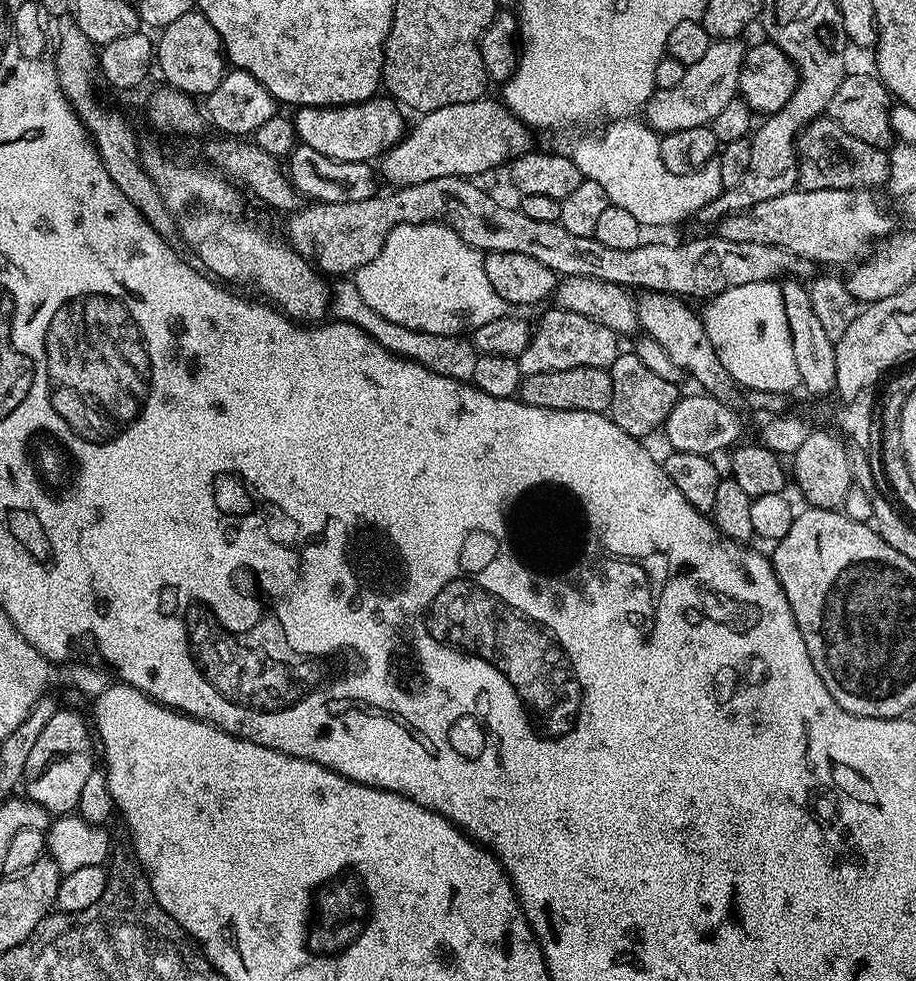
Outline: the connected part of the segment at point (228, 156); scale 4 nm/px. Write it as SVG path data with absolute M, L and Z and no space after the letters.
M221 135L220 140L208 140L204 144L204 156L209 160L211 167L220 175L226 177L236 185L237 189L249 192L257 196L264 204L277 208L283 214L297 212L302 207L302 197L292 181L288 179L285 165L281 157L274 154L266 154L251 139L237 138L234 136Z

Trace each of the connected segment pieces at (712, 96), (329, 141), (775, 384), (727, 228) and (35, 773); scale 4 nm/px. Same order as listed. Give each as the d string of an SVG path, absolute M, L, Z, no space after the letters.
M743 39L713 40L706 55L693 64L687 65L686 75L678 86L670 90L657 88L643 105L642 116L649 128L657 134L694 130L694 126L711 125L728 103L737 99L740 91L740 75L746 44Z
M373 98L361 104L344 104L341 108L302 108L294 112L296 139L299 143L326 154L338 162L372 162L393 148L404 136L405 113L391 99Z
M776 280L727 288L707 304L702 319L710 346L714 346L714 354L718 354L722 366L726 366L741 389L789 394L801 387L798 365L794 362L794 342L790 342L790 326L786 326L786 306Z
M863 188L814 190L813 192L793 190L786 194L778 194L778 198L770 198L767 202L758 202L758 206L750 206L744 212L732 212L719 221L718 235L730 242L758 242L766 246L787 248L796 256L813 261L817 265L848 264L847 266L852 266L863 261L873 251L877 242L891 236L894 232L892 220L888 217L887 210L876 201L876 196L875 191Z
M61 707L54 714L54 718L46 722L38 742L34 742L33 748L30 749L30 758L26 758L23 791L27 799L38 802L38 806L42 806L53 817L72 814L79 809L82 786L94 771L92 764L94 736L90 731L89 721L85 720L78 713Z

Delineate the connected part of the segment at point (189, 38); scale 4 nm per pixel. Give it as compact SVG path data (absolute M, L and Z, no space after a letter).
M198 11L182 14L170 26L159 33L154 44L154 64L164 75L163 83L169 88L177 88L193 98L208 96L222 82L226 71L224 43L220 41L218 30Z

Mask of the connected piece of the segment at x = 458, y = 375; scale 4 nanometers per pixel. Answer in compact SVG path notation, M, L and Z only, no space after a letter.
M340 278L331 285L330 312L339 323L358 326L367 336L374 338L378 346L400 356L403 360L418 362L426 366L426 370L434 370L434 374L442 374L446 378L466 381L472 379L474 362L478 353L471 339L463 335L443 336L442 334L426 334L422 330L409 330L406 326L398 326L398 322L390 322L390 318L382 318L378 310L370 310L370 306L362 302L362 294L358 294L355 279Z

